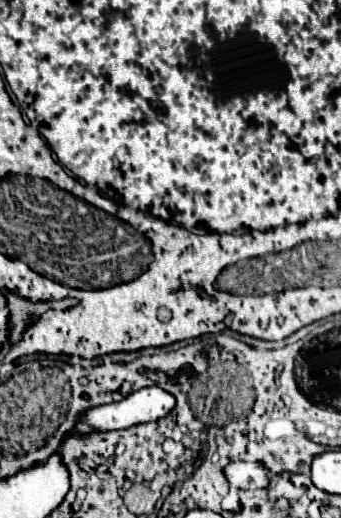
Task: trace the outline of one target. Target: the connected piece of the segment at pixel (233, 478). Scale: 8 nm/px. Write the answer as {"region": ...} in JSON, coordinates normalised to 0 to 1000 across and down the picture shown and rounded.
{"region":[[[692,890],[663,898],[651,909],[663,929],[698,944],[762,944],[768,936],[786,936],[786,905],[768,894]]]}

